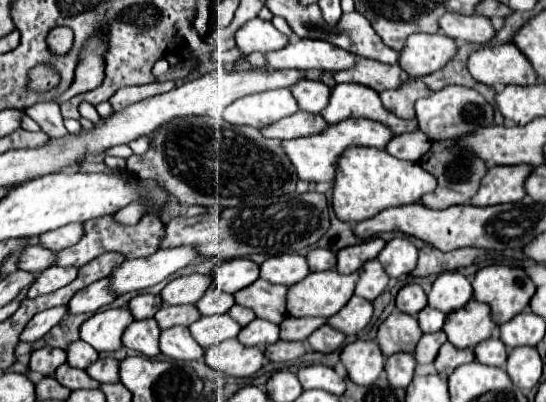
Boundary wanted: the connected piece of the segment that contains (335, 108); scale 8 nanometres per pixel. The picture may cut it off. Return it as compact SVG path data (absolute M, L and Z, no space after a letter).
M335 84L331 88L327 108L321 110L319 114L325 118L327 124L335 124L345 118L369 118L389 126L389 130L395 136L417 130L415 120L397 118L393 112L383 108L379 94L375 90L359 84Z

